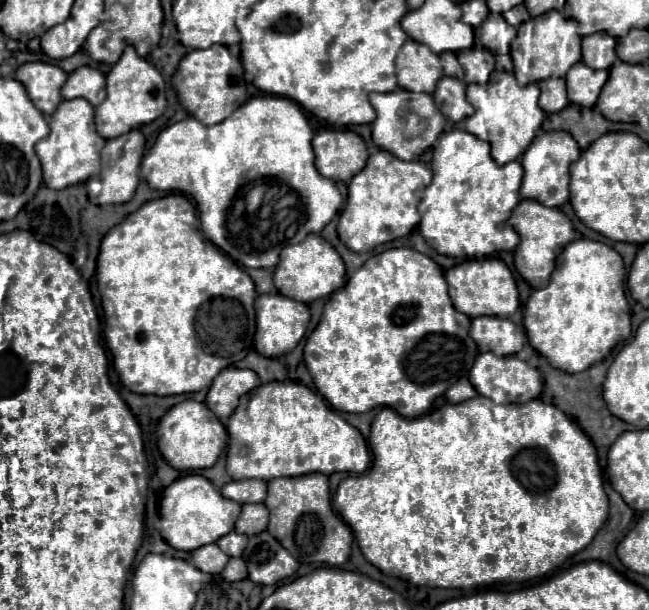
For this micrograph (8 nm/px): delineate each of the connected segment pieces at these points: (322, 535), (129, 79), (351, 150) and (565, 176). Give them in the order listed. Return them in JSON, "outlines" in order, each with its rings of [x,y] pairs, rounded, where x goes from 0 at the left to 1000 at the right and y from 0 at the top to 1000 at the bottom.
{"outlines":[[[[498,775],[418,785],[408,828],[418,838],[411,870],[424,877],[424,884],[430,884],[430,890],[442,903],[448,903],[448,910],[455,910],[458,920],[504,923],[510,930],[519,930],[538,916],[544,874],[513,841],[510,811],[507,811],[507,785]]],[[[196,77],[186,97],[165,120],[165,162],[146,179],[146,205],[156,225],[174,228],[239,198],[254,182],[254,175],[254,133],[248,120],[227,97],[214,93],[205,77]]],[[[498,211],[482,225],[485,274],[510,297],[538,297],[569,257],[562,231],[538,211]]],[[[834,215],[812,248],[803,254],[803,270],[809,277],[803,300],[803,323],[837,333],[840,339],[864,339],[877,326],[877,274],[895,254],[889,231],[874,215]]]]}

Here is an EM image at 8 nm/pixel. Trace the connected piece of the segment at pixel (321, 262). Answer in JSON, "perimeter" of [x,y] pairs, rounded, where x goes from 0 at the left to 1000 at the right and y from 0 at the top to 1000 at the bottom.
{"perimeter":[[[479,382],[464,398],[445,402],[433,411],[433,428],[424,438],[421,461],[433,484],[464,497],[482,497],[485,490],[519,477],[532,464],[532,434],[522,415],[495,385]]]}

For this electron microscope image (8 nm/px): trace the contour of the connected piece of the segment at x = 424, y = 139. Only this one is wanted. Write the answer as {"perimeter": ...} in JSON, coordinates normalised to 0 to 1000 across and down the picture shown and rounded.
{"perimeter":[[[609,146],[602,152],[572,152],[569,166],[581,182],[581,195],[575,202],[575,231],[621,264],[649,257],[652,248],[661,244],[686,211],[686,195],[670,175],[667,159],[658,152]]]}

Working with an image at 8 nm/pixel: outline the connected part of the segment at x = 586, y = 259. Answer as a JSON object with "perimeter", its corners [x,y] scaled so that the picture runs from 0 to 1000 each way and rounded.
{"perimeter":[[[880,395],[858,425],[843,470],[821,477],[809,500],[806,533],[818,569],[864,608],[895,611],[926,595],[938,575],[972,549],[972,513],[963,490],[963,434],[957,418],[923,395]]]}

